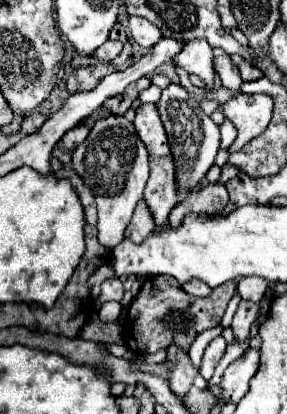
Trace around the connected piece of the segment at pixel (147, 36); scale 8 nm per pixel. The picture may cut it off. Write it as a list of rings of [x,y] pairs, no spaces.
[[[129,17],[129,31],[133,41],[145,49],[153,47],[161,39],[161,31],[143,17]]]

